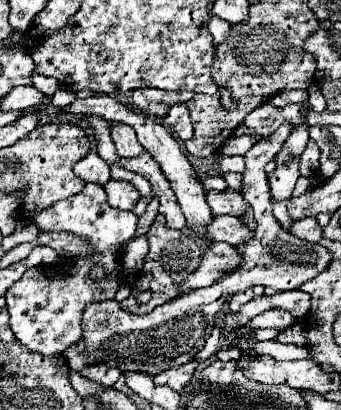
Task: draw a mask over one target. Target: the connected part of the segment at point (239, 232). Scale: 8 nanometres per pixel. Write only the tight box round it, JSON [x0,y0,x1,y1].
[208,216,254,246]

